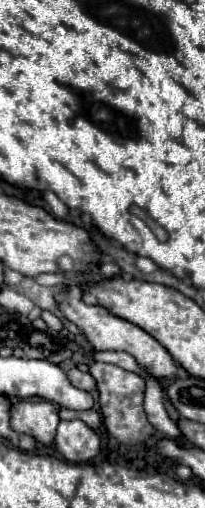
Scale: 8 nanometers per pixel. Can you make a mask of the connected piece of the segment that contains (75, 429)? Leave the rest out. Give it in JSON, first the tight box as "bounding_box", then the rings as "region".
{"bounding_box":[54,421,100,463],"region":[[[60,421],[54,445],[72,463],[92,460],[100,451],[100,437],[84,421]]]}

